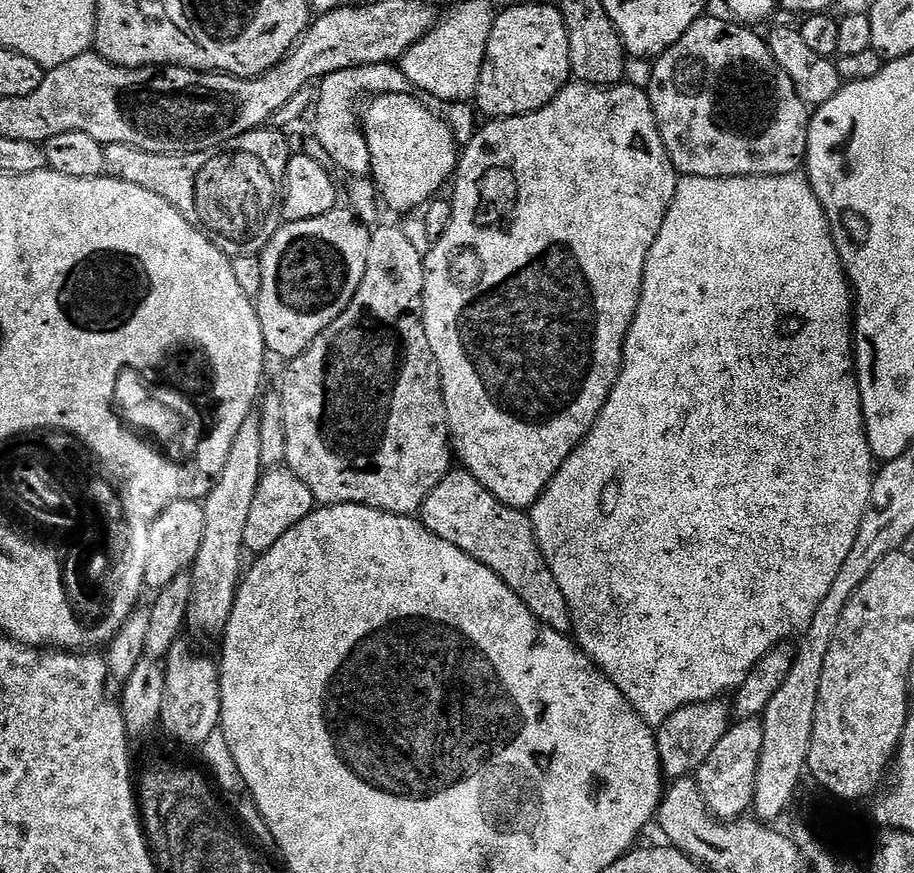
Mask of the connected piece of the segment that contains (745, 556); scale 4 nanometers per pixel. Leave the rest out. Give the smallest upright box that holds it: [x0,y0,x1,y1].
[530,172,874,726]

